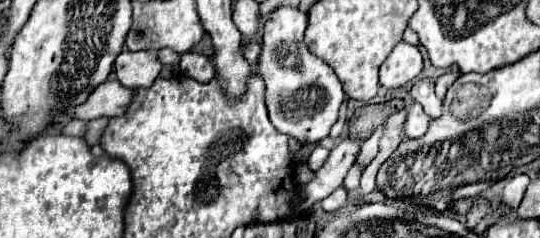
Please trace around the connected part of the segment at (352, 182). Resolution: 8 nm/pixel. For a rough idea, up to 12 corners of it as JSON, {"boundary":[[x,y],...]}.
{"boundary":[[357,166],[347,172],[343,186],[357,190],[361,170]]}

